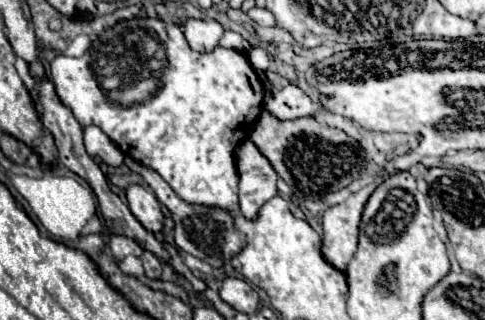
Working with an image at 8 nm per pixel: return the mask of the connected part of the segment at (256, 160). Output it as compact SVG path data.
M245 138L237 150L237 172L239 172L239 206L247 220L255 220L259 208L277 196L277 172L271 162L255 148L251 138Z

